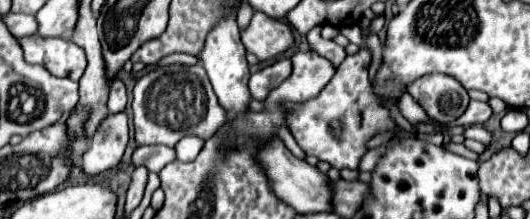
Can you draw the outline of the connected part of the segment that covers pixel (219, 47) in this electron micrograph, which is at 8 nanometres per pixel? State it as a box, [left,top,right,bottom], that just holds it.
[201,16,249,118]

